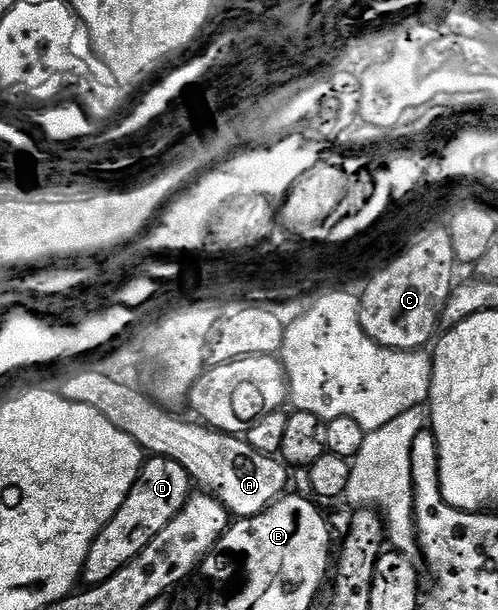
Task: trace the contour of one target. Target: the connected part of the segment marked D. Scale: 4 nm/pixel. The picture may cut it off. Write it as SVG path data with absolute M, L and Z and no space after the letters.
M150 456L143 463L128 498L124 498L124 506L116 510L112 522L108 522L108 526L104 526L102 533L92 542L92 550L82 567L81 583L93 586L108 582L108 578L128 566L128 562L141 554L144 546L148 546L148 542L152 542L152 538L156 538L156 534L160 534L160 530L164 530L164 526L168 526L180 510L184 510L191 495L192 481L188 470L180 466L180 462L163 456Z

